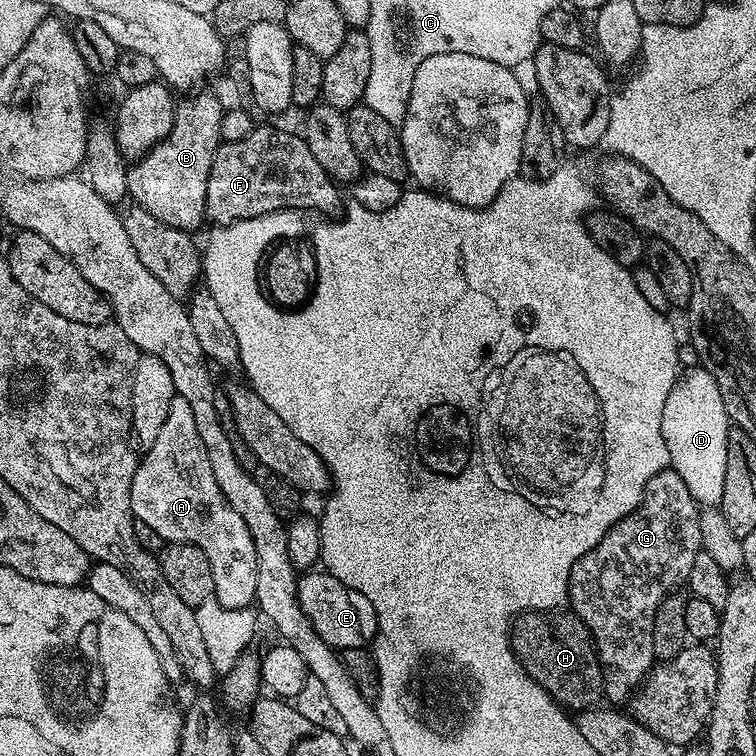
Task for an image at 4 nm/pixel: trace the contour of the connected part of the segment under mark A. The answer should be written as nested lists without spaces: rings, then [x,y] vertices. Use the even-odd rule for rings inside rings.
[[[177,395],[172,399],[162,431],[143,455],[130,490],[133,517],[147,522],[166,542],[198,546],[210,558],[218,603],[224,608],[249,607],[256,599],[258,586],[254,540],[246,530],[246,522],[238,518],[238,510],[226,502],[218,478],[214,478],[206,446],[194,423],[194,410],[190,410],[186,398]]]

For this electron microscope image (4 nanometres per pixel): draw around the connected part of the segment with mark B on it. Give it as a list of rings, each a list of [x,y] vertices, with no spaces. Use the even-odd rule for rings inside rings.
[[[199,92],[177,103],[170,134],[158,141],[151,152],[139,157],[133,163],[136,165],[128,168],[128,196],[131,203],[142,206],[142,210],[150,210],[158,222],[189,234],[195,233],[195,228],[206,220],[206,182],[210,178],[210,166],[214,162],[216,149],[222,143],[220,123],[225,114],[214,93]]]

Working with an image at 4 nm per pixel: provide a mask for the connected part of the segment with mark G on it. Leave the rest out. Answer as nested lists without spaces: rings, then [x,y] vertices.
[[[664,468],[650,482],[646,482],[644,501],[626,518],[622,518],[610,531],[570,570],[568,599],[571,611],[590,630],[596,643],[600,669],[604,672],[604,696],[612,706],[631,701],[634,693],[648,679],[654,668],[654,618],[658,606],[672,592],[687,585],[690,566],[702,551],[699,532],[701,509],[686,490],[686,482],[671,468]]]

